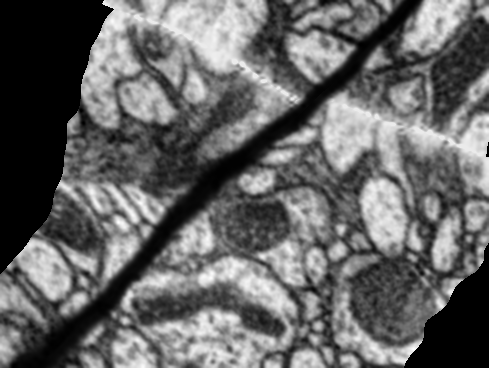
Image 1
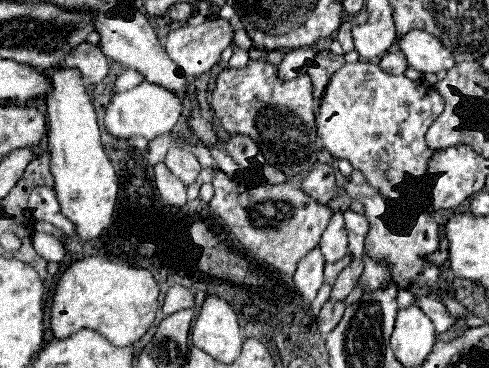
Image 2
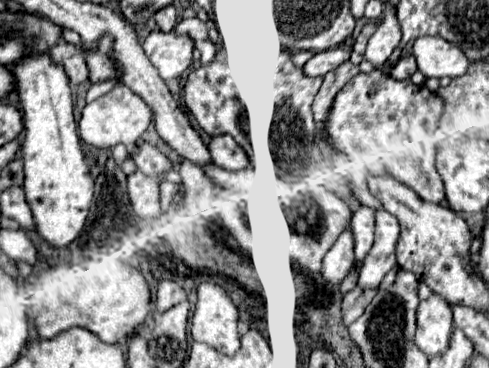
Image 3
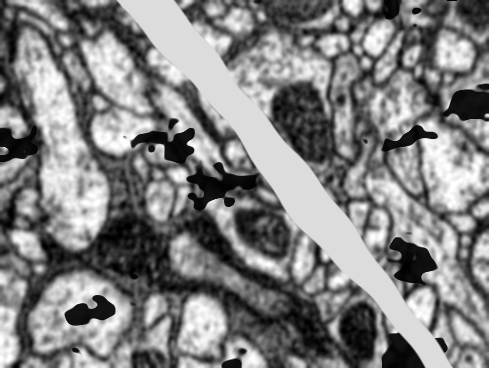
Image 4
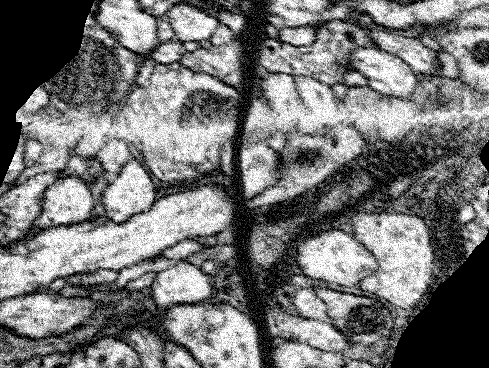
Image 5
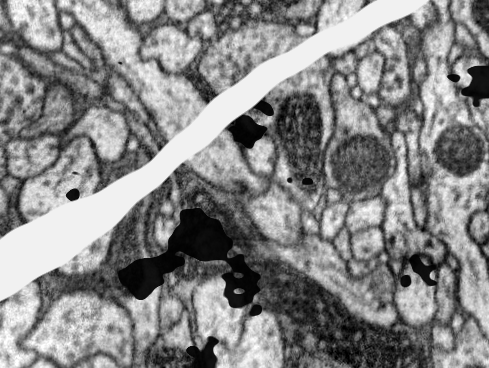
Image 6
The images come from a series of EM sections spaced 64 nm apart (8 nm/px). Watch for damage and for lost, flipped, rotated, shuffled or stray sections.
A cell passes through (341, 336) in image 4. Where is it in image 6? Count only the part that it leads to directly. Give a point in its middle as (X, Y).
(371, 300)

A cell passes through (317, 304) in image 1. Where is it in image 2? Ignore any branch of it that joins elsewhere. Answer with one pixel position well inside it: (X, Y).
(327, 64)

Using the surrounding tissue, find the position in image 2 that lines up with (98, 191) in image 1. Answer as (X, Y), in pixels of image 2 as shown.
(320, 332)

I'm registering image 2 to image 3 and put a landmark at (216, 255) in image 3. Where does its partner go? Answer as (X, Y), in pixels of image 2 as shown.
(224, 259)

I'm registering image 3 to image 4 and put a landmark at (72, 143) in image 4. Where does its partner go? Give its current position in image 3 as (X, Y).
(61, 137)

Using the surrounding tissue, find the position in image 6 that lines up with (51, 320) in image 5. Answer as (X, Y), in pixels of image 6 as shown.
(35, 33)

